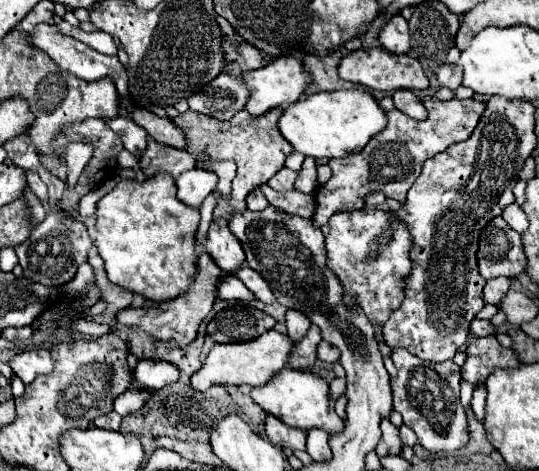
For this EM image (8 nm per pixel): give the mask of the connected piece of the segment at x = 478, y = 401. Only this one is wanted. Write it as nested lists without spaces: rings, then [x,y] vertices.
[[[482,382],[474,388],[474,396],[472,396],[472,410],[482,423],[484,422],[484,406],[486,406],[486,388],[484,388],[484,382]]]

